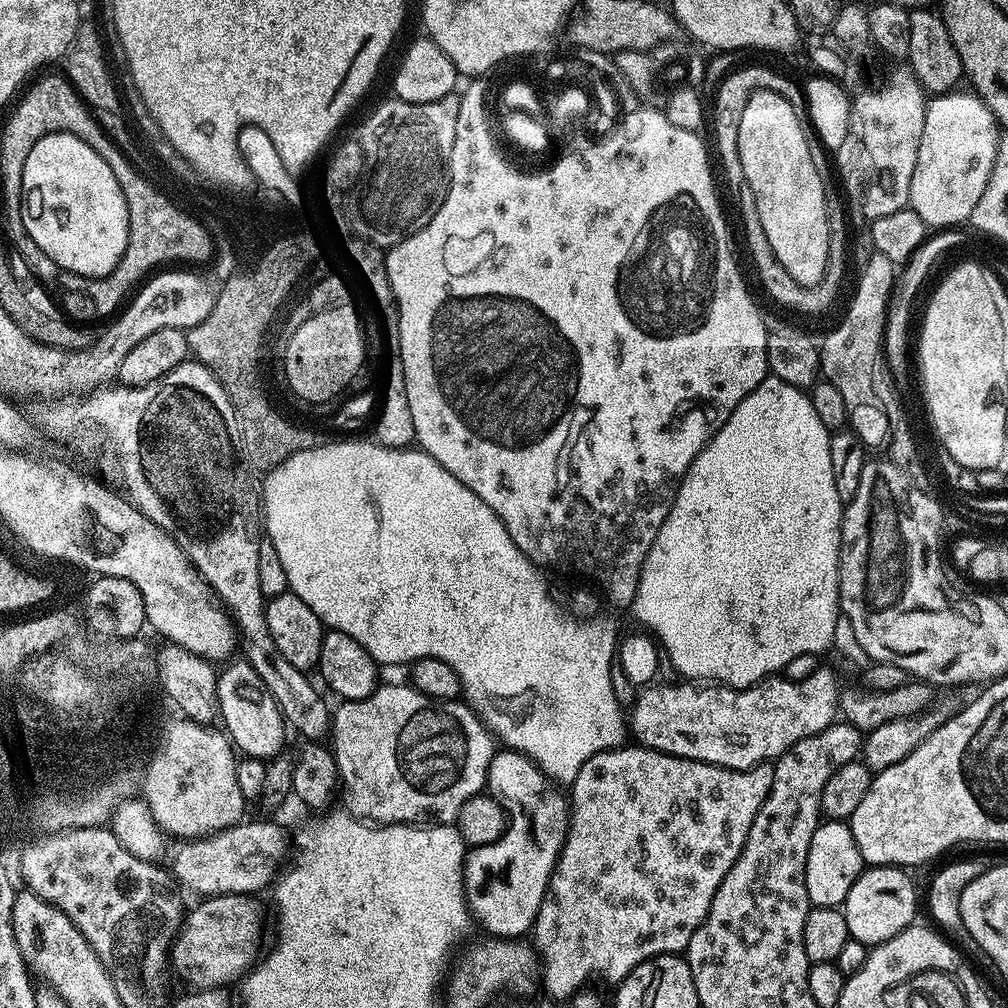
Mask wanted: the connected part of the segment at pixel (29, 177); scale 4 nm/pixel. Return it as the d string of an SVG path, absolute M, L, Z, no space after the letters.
M55 132L38 142L26 157L26 170L22 170L20 213L26 234L47 256L64 269L79 276L105 276L121 258L127 240L128 214L124 195L114 178L110 166L74 134Z

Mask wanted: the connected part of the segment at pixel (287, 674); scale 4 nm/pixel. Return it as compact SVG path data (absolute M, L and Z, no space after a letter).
M189 358L182 361L178 366L174 366L169 372L162 374L154 382L143 384L137 388L100 386L95 390L89 391L84 396L86 397L85 400L72 400L69 404L48 404L45 408L37 410L37 421L35 420L35 423L37 425L40 423L50 435L61 436L64 440L73 440L76 444L82 443L84 436L88 436L92 432L92 444L94 447L100 448L100 456L104 459L104 468L108 471L109 478L107 477L107 479L109 481L117 480L121 484L119 487L128 501L144 514L146 518L153 520L167 536L172 536L176 545L186 554L188 561L196 567L198 575L206 581L216 599L220 601L224 611L231 617L234 631L238 637L239 651L244 651L241 652L242 659L252 667L254 674L258 674L258 678L262 678L266 690L270 690L270 694L274 698L274 702L279 706L285 721L291 727L293 724L304 735L303 739L305 741L323 741L330 732L330 704L328 708L327 702L320 697L319 690L308 681L309 677L305 673L298 670L298 666L290 666L290 662L286 662L286 658L282 658L282 654L278 654L278 650L274 646L274 638L270 638L270 626L266 626L266 610L264 609L266 598L262 594L262 586L258 586L258 546L262 539L262 496L252 496L252 492L248 492L248 488L244 488L244 480L240 480L240 476L236 476L236 472L232 472L232 463L238 460L238 456L236 452L228 456L228 445L232 443L231 436L227 432L226 424L220 424L220 416L212 418L212 414L216 414L216 412L210 412L208 406L206 406L208 402L204 400L204 396L200 396L200 392L196 392L196 388L200 388L200 384L204 384L204 367L200 365L199 360Z

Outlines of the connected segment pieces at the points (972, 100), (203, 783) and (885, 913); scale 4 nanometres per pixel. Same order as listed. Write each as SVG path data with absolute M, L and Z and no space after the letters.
M960 91L936 94L927 101L926 122L922 126L922 142L918 146L918 162L914 162L914 178L910 178L909 205L924 224L936 230L948 230L969 219L986 189L1002 135L996 115L985 106L984 101L971 91Z
M171 723L166 730L159 730L160 745L152 752L152 757L144 764L142 798L147 802L154 822L165 833L180 838L199 838L214 832L221 832L241 823L245 819L246 801L242 790L238 790L236 773L237 753L234 745L219 727L209 731L190 723Z
M868 866L860 873L842 905L851 939L875 946L894 938L914 923L917 919L916 888L904 872L907 871L900 866Z

